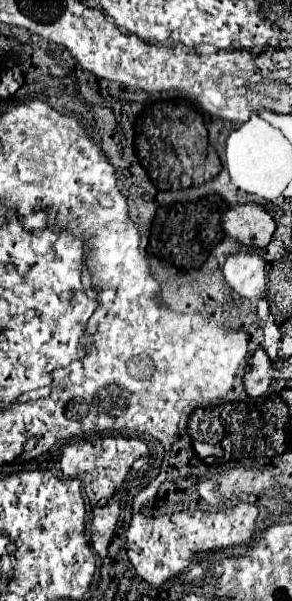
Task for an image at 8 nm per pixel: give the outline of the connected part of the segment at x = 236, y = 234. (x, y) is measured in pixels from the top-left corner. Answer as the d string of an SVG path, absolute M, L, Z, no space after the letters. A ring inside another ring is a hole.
M260 204L234 206L222 216L222 222L224 222L224 230L234 240L252 248L268 246L276 230L272 216Z

